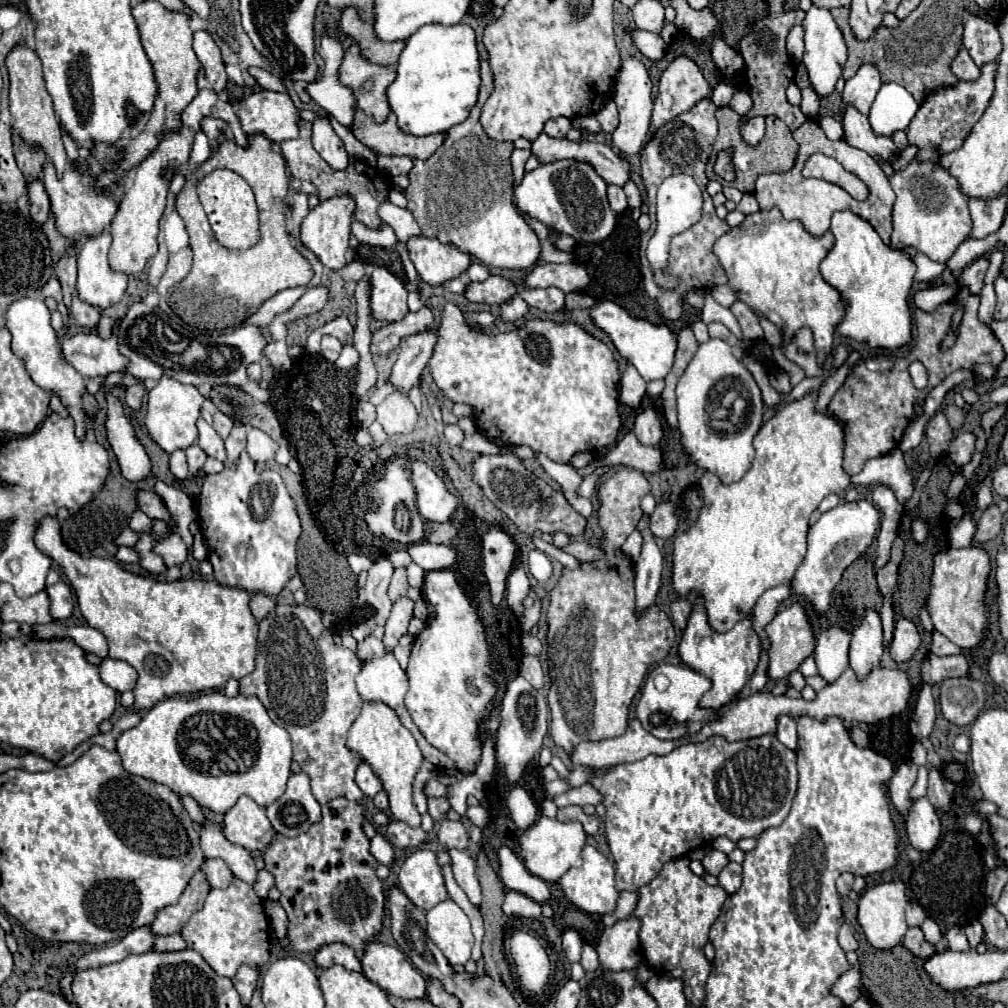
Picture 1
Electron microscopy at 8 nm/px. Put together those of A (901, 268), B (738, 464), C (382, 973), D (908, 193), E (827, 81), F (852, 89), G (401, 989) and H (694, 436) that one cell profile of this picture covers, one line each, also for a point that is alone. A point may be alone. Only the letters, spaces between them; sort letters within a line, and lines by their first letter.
A
B H
C G
D
E
F

